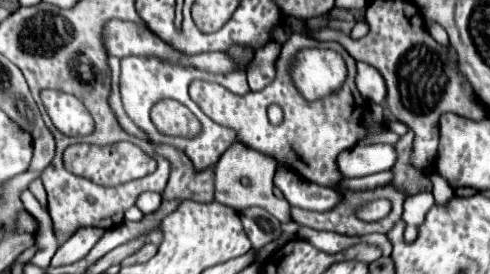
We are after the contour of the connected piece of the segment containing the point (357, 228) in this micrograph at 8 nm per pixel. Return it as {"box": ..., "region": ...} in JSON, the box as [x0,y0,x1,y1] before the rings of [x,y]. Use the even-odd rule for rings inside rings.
{"box":[292,184,404,236],"region":[[[390,184],[390,186],[374,188],[374,190],[360,190],[360,192],[346,192],[346,190],[342,190],[342,194],[346,196],[344,202],[340,202],[334,210],[324,212],[324,214],[308,212],[308,210],[300,210],[300,208],[292,208],[292,220],[300,222],[300,224],[304,224],[304,226],[310,226],[310,228],[314,228],[314,230],[330,230],[330,232],[338,232],[338,234],[342,235],[363,236],[366,234],[372,234],[372,232],[384,232],[384,234],[386,234],[388,230],[392,230],[392,226],[394,226],[394,224],[400,220],[400,216],[402,216],[404,194],[402,194],[396,186],[392,186],[392,184]],[[376,196],[390,200],[390,204],[392,204],[390,214],[388,214],[386,218],[382,218],[382,220],[376,220],[376,222],[364,222],[364,220],[360,220],[360,218],[356,216],[358,206],[360,206],[362,202],[366,202],[366,200],[376,198]]]}

